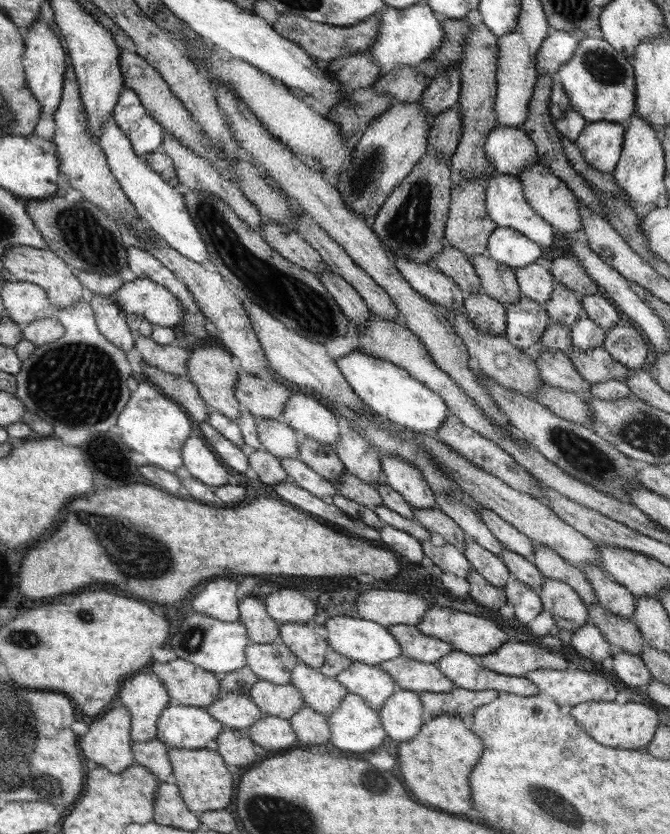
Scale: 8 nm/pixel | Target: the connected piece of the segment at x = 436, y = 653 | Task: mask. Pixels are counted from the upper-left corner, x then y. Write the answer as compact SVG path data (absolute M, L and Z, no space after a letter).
M397 624L387 629L395 635L402 646L402 656L416 659L418 662L435 663L454 650L451 643L424 634L416 625Z

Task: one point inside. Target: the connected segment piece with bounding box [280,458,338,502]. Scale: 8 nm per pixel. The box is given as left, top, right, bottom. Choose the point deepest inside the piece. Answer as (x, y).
(305, 477)

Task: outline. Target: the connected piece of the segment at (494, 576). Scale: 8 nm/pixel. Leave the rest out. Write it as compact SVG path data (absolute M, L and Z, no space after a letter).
M467 540L464 554L471 568L479 572L492 586L503 589L512 580L513 576L501 557L482 548L476 541Z

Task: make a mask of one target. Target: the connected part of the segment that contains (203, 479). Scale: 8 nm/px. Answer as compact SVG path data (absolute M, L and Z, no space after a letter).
M188 438L182 448L183 467L193 478L210 487L224 486L228 483L230 472L224 468L220 458L202 438Z

